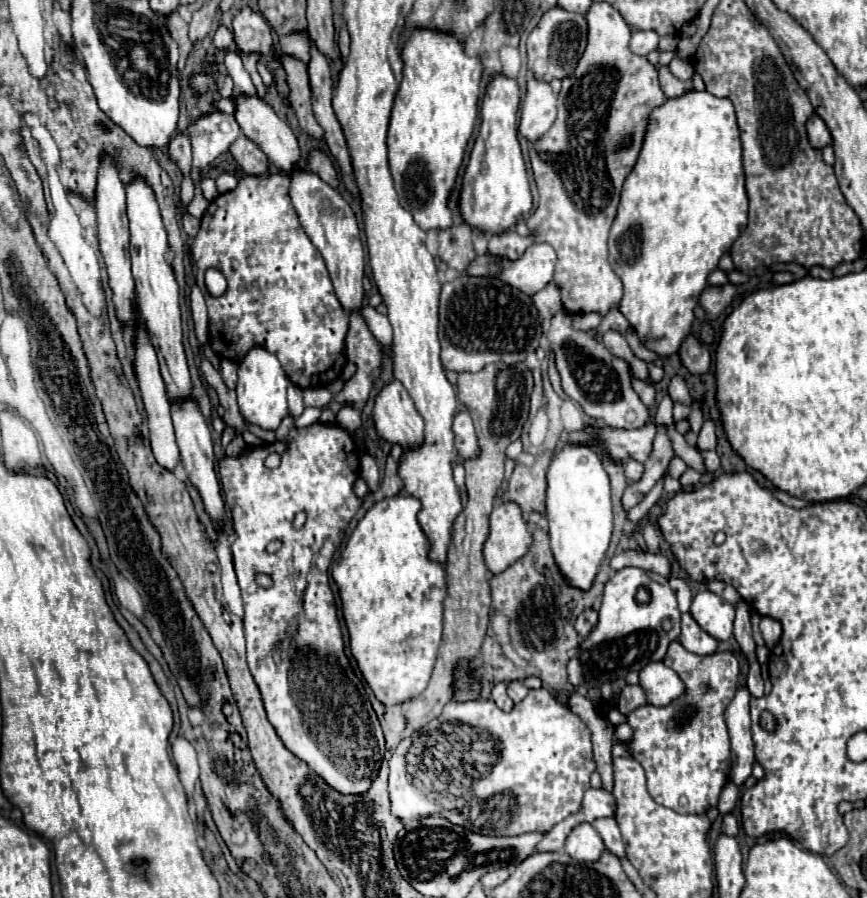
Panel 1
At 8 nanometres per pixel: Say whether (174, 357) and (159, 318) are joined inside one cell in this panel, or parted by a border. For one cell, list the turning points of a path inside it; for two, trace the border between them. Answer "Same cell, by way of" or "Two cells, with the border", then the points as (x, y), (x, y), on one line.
Same cell, by way of (168, 354)

